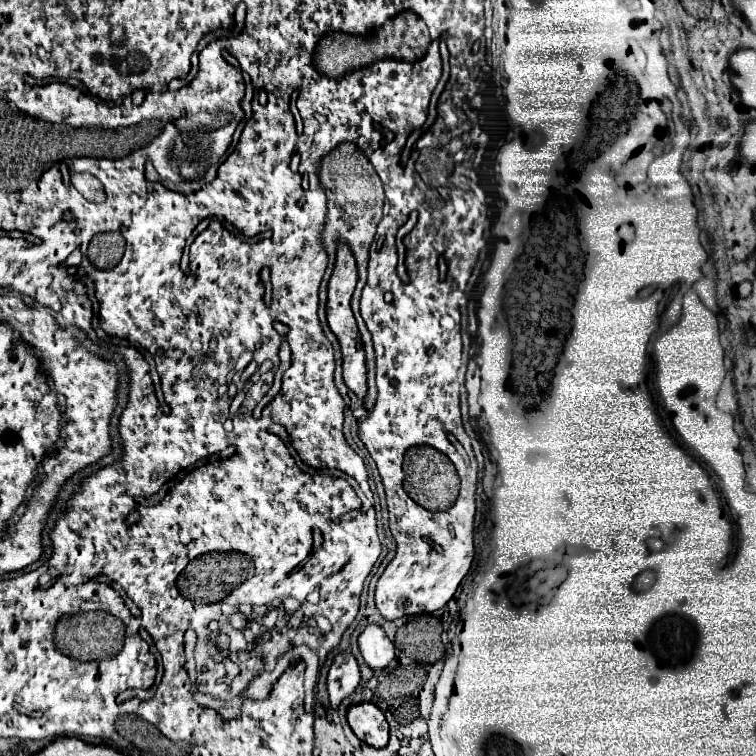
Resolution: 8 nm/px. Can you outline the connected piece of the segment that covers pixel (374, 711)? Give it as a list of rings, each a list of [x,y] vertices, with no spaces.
[[[373,703],[353,705],[347,713],[347,721],[353,733],[367,745],[381,749],[389,743],[389,725],[381,709]]]

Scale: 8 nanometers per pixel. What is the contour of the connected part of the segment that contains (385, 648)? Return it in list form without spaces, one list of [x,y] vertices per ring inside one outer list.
[[[367,625],[359,635],[359,649],[365,663],[373,671],[385,669],[395,659],[395,645],[389,641],[385,631],[377,625]]]

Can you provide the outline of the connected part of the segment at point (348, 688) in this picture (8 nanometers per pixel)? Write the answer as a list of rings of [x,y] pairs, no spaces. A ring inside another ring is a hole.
[[[339,653],[327,675],[327,691],[331,697],[331,707],[337,709],[341,701],[357,691],[361,685],[361,671],[357,659],[351,653]]]

